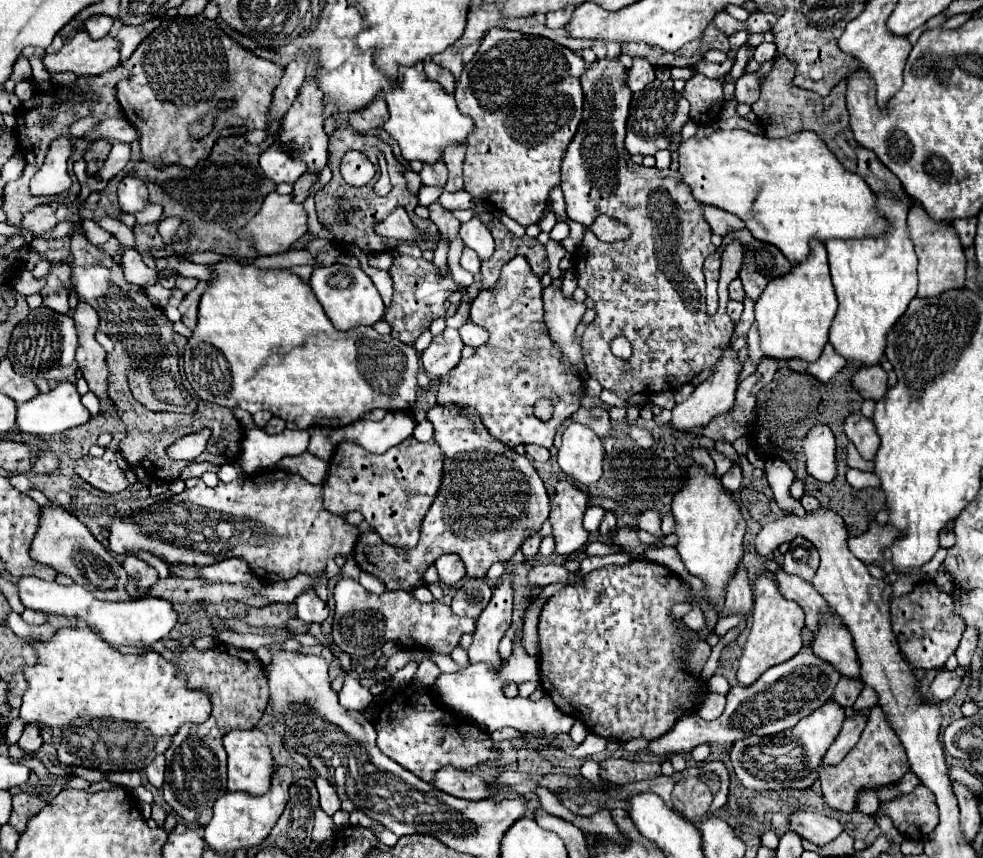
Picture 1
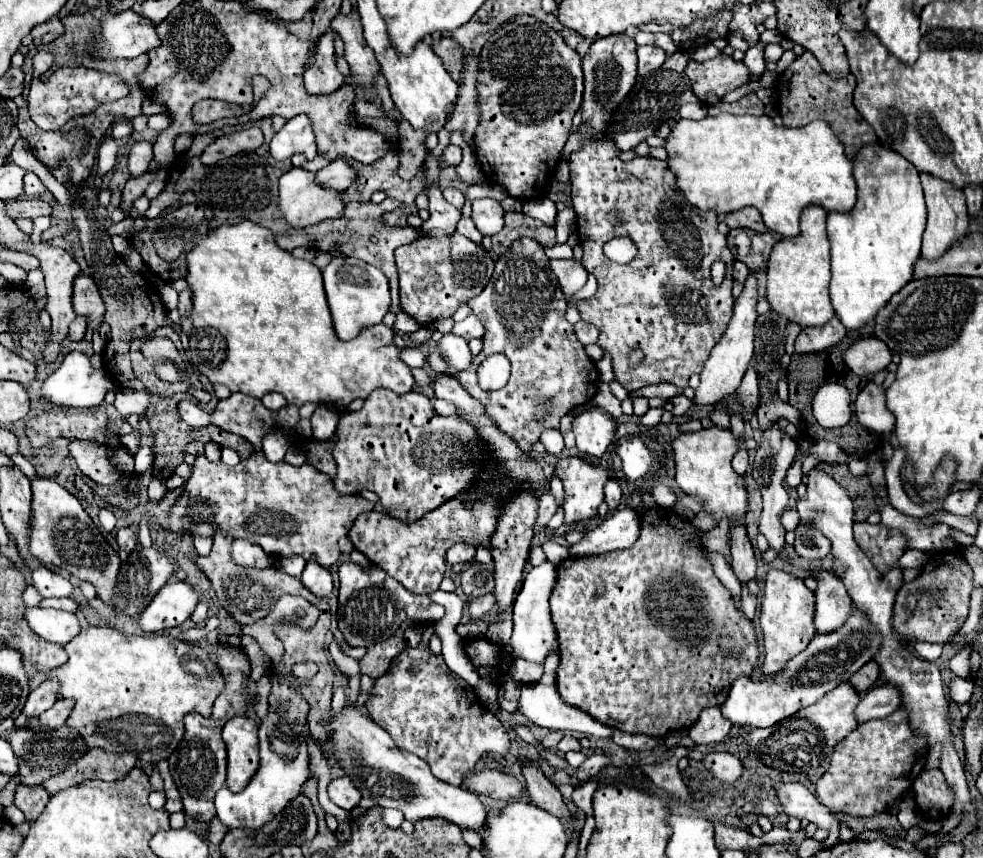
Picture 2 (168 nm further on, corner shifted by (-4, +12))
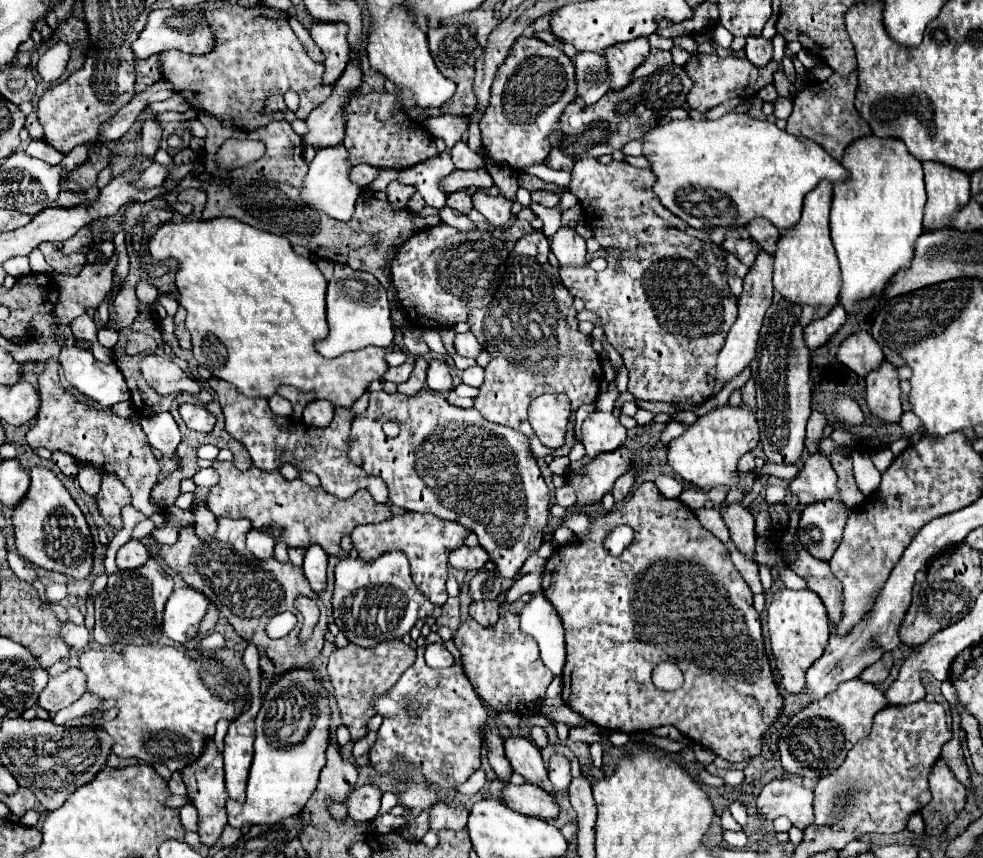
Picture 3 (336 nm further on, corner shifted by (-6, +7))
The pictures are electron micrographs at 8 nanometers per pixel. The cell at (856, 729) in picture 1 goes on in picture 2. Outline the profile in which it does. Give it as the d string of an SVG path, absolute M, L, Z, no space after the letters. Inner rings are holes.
M876 685L860 699L854 713L858 723L866 723L870 719L886 717L894 713L898 707L900 707L900 693L896 693L896 689L890 685Z

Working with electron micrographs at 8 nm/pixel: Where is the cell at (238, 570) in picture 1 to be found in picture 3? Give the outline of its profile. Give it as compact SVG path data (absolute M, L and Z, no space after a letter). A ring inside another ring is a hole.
M264 528L264 530L250 530L250 532L248 532L248 538L246 538L246 546L248 546L248 550L250 550L256 558L268 560L268 558L272 558L272 554L274 554L276 540L274 540L274 536L270 536L268 528Z

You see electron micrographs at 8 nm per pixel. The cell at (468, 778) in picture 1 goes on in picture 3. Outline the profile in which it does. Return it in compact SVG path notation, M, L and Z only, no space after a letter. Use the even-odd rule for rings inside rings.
M508 784L502 790L502 800L506 806L520 814L528 814L540 820L554 820L560 814L556 796L534 786L534 784Z

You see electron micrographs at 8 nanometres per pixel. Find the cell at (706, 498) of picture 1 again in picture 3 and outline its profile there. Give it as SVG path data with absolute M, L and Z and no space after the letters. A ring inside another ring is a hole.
M720 406L706 416L700 416L694 424L686 426L684 434L668 444L668 464L684 482L690 482L702 490L716 486L736 488L736 464L740 456L756 448L758 440L758 422L752 410L748 410L746 406Z

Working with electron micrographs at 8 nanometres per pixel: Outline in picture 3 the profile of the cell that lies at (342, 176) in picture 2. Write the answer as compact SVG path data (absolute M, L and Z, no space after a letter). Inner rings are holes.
M354 166L350 172L350 180L362 188L366 188L374 180L374 176L378 176L378 168L374 166Z

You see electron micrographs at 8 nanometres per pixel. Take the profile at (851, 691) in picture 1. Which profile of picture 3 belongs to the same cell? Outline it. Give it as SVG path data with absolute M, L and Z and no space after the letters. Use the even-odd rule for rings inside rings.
M888 652L886 656L882 656L882 660L874 662L870 668L866 668L866 670L862 672L862 680L864 680L864 682L870 682L870 684L882 684L882 682L888 678L888 674L890 674L892 664L894 664L894 658L892 658L892 654Z

